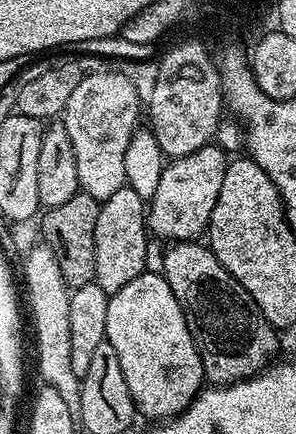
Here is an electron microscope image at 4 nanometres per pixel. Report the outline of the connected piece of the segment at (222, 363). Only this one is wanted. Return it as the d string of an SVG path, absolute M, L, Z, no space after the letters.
M173 241L166 247L169 248L161 259L159 271L171 285L171 293L175 293L183 309L187 329L201 355L206 380L213 385L228 385L236 383L239 379L251 379L254 375L261 374L278 358L278 328L269 324L267 317L263 317L259 305L255 305L251 293L247 293L247 289L243 289L243 285L239 285L239 281L235 281L235 277L231 277L231 273L227 273L223 265L219 265L215 253L210 251L204 242Z

